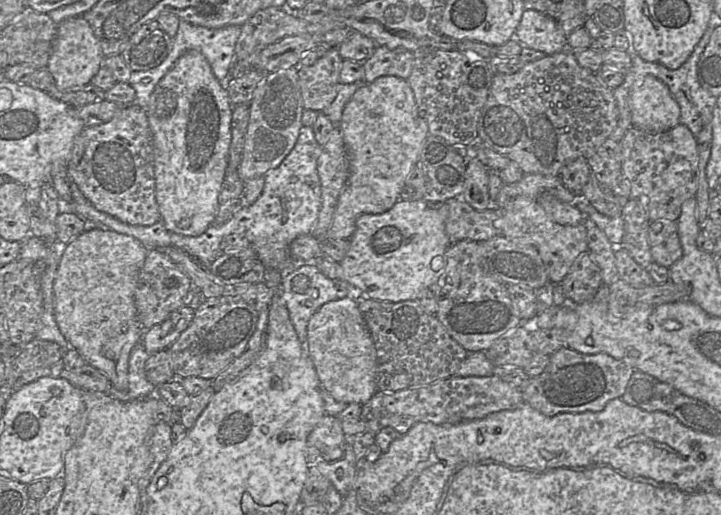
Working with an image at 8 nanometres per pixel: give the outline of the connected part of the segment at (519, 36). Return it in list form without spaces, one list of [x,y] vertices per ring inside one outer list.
[[[533,9],[524,10],[514,37],[523,47],[546,55],[567,49],[567,36],[552,17]]]

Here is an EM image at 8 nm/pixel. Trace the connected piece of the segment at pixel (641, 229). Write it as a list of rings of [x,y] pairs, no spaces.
[[[645,197],[625,200],[622,218],[624,235],[621,248],[625,249],[642,268],[647,269],[653,259],[649,246],[650,219]]]

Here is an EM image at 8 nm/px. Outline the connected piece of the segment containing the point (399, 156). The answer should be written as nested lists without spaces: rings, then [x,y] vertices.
[[[394,75],[382,76],[359,88],[346,104],[339,126],[349,159],[349,177],[340,194],[332,223],[325,233],[327,239],[350,239],[360,215],[382,214],[394,206],[429,135],[428,124],[419,114],[411,86],[407,80]]]

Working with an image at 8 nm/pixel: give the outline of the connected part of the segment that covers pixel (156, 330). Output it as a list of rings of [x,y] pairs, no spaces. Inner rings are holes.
[[[183,306],[171,313],[163,322],[145,330],[141,339],[145,350],[151,355],[167,349],[188,328],[194,314],[195,309]]]

